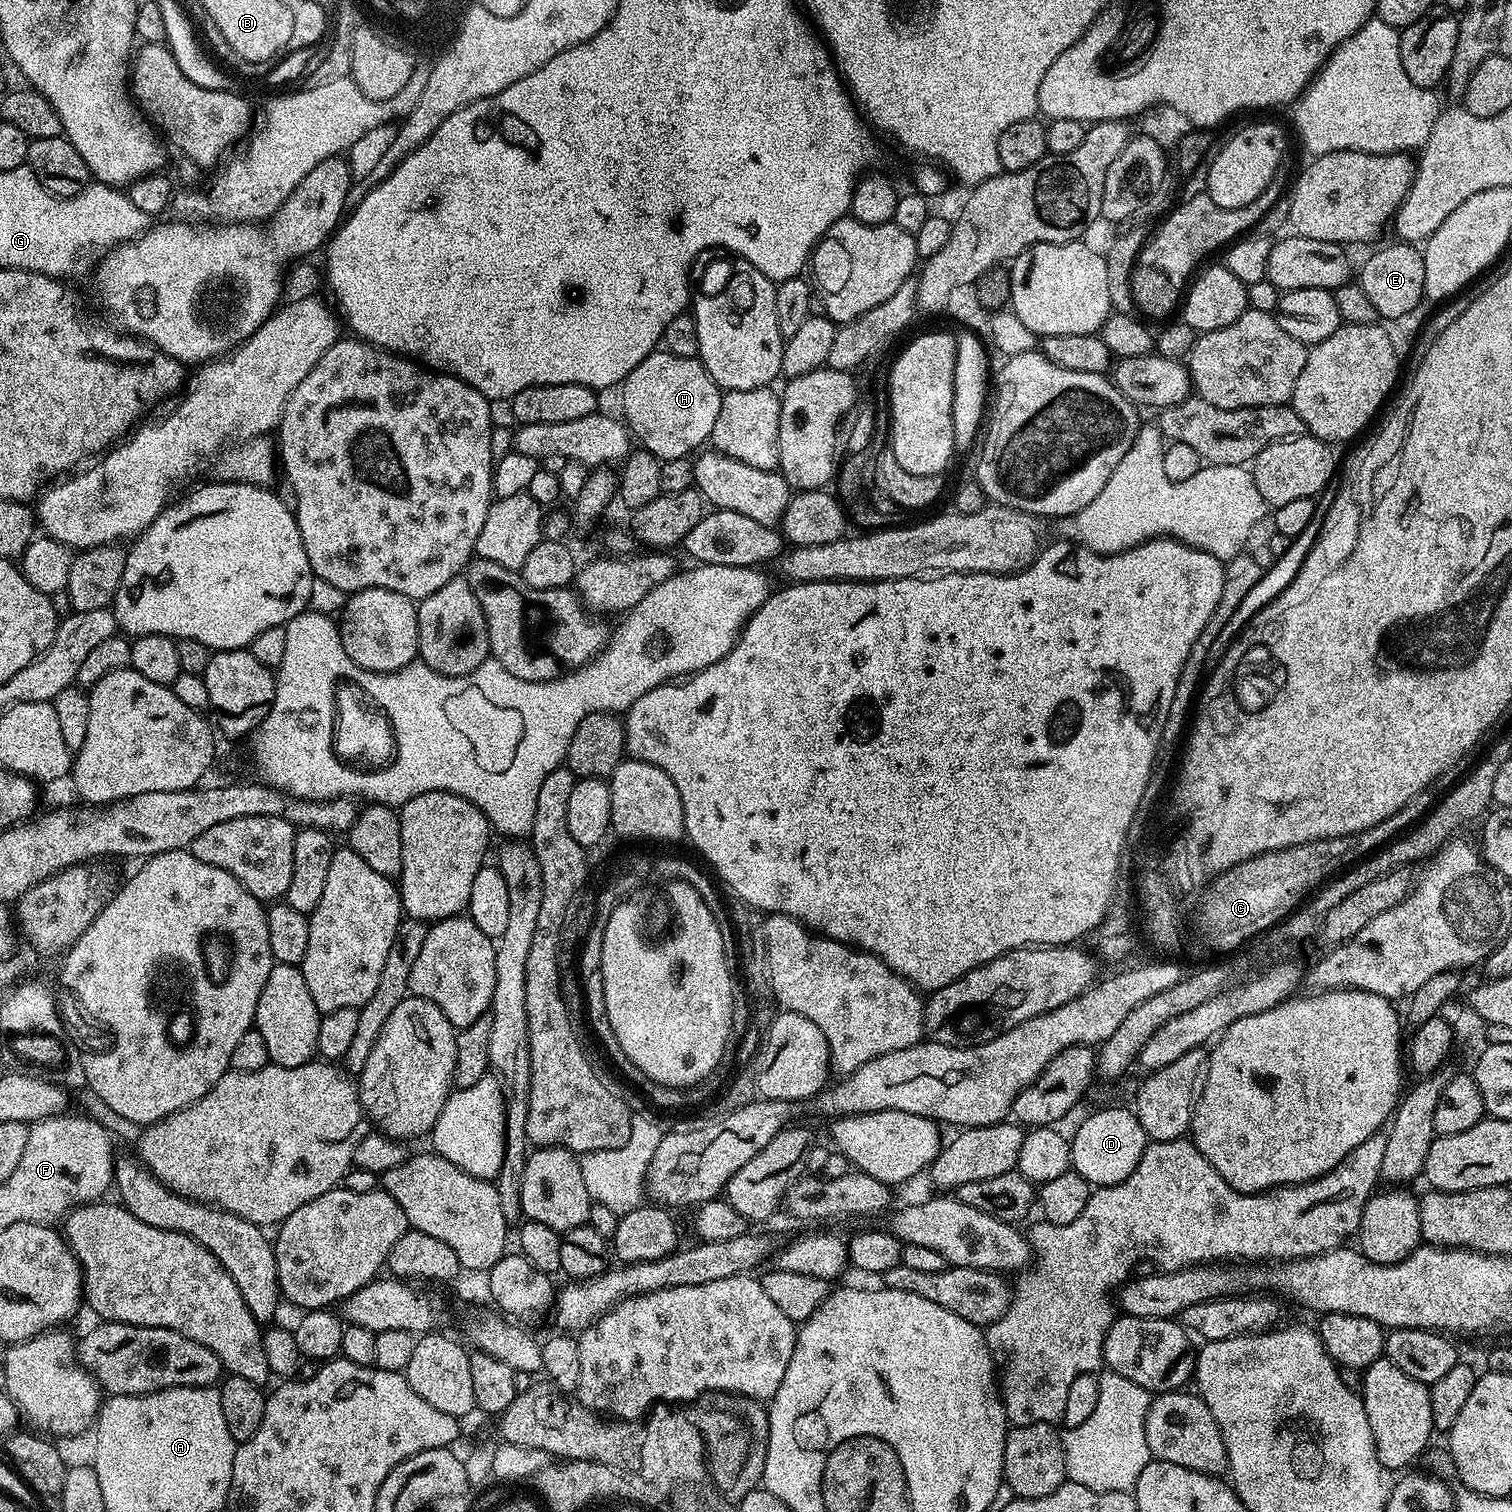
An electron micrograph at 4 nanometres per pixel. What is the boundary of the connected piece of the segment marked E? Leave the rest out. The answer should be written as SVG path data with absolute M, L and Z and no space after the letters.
M1412 242L1395 243L1378 249L1358 268L1358 283L1362 290L1366 290L1366 298L1370 298L1374 310L1378 310L1378 314L1385 321L1400 320L1403 316L1410 315L1419 306L1420 300L1425 299L1426 262L1423 251Z

